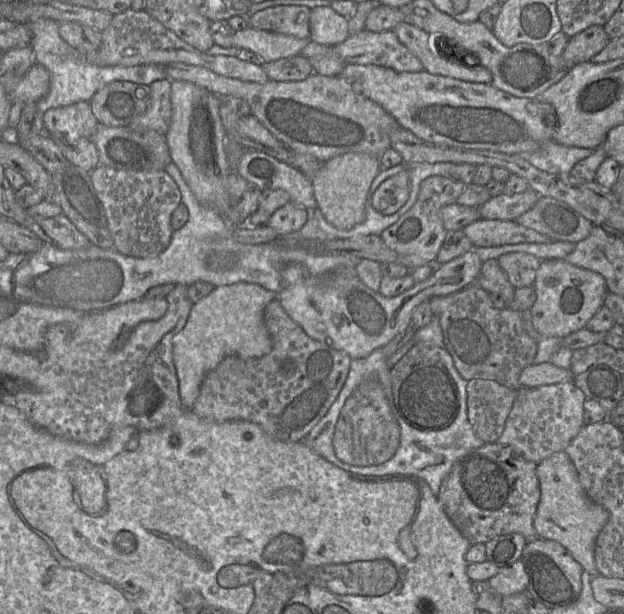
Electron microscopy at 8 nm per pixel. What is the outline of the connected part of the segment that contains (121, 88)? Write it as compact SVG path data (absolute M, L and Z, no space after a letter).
M113 81L90 99L90 107L99 125L128 126L142 115L150 100L150 86L130 81Z

